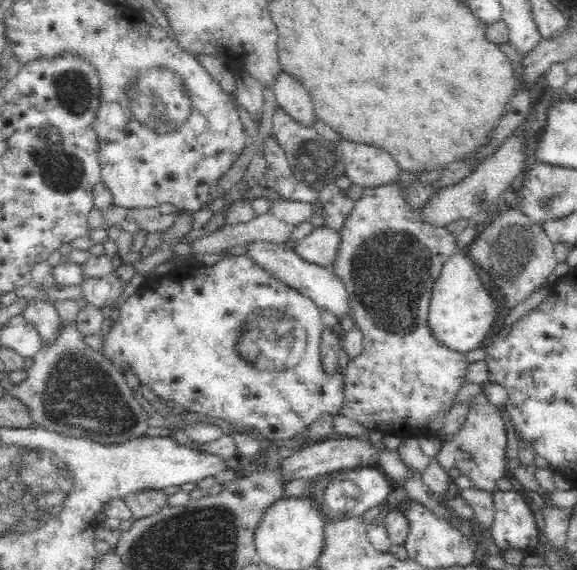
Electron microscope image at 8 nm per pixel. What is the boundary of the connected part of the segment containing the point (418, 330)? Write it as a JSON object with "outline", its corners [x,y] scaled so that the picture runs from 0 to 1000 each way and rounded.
{"outline":[[[695,300],[692,312],[681,316],[681,319],[674,319],[674,323],[664,323],[653,328],[633,328],[627,333],[626,346],[614,354],[615,361],[608,375],[601,379],[594,396],[586,404],[589,423],[582,451],[572,467],[572,475],[591,491],[594,502],[600,505],[607,540],[610,542],[610,556],[615,560],[615,568],[626,579],[629,589],[629,616],[622,625],[615,625],[615,630],[608,630],[601,646],[596,649],[598,660],[594,660],[594,667],[591,667],[591,672],[594,672],[596,704],[588,725],[591,730],[626,744],[626,747],[640,751],[645,758],[660,760],[660,763],[667,767],[672,763],[692,767],[697,772],[704,772],[705,768],[728,770],[731,767],[757,767],[773,726],[783,718],[782,700],[789,688],[802,677],[802,660],[806,660],[806,649],[809,649],[809,642],[813,642],[813,637],[806,633],[802,619],[782,616],[768,609],[754,591],[747,591],[747,579],[744,577],[744,570],[740,570],[747,511],[754,489],[761,484],[771,458],[783,446],[797,442],[797,439],[789,433],[785,414],[778,412],[773,404],[775,396],[750,396],[749,393],[721,386],[721,382],[718,382],[716,367],[707,365],[704,360],[693,326],[719,318],[724,305],[726,302]]]}

